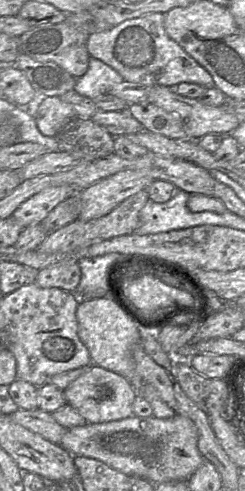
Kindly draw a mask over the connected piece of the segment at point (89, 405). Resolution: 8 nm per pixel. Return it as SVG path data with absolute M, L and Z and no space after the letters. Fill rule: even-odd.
M92 364L90 368L63 390L66 403L87 423L104 423L133 416L136 393L128 379L120 374Z

